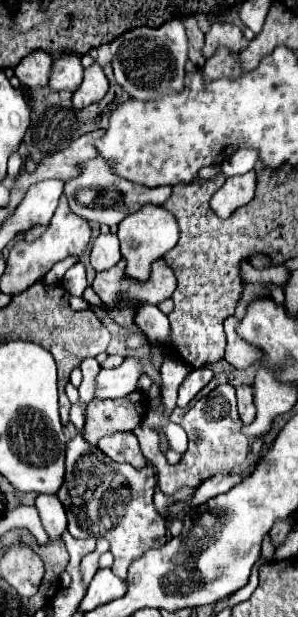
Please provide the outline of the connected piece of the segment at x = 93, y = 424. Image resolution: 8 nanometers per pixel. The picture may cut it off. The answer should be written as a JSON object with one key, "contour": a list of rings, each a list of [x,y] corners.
{"contour":[[[138,390],[116,400],[92,400],[86,406],[84,440],[90,440],[90,444],[96,446],[106,434],[134,430],[142,422],[146,408],[148,400]]]}

